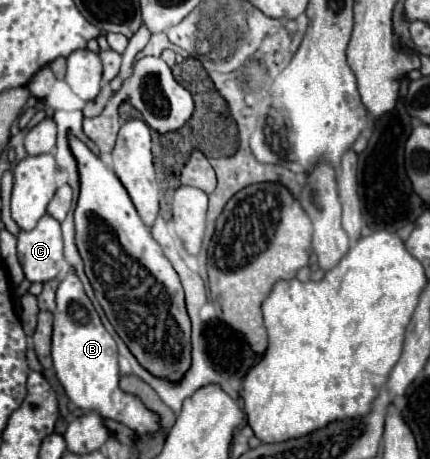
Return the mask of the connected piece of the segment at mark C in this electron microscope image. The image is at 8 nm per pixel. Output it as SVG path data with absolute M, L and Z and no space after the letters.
M44 215L32 231L20 231L18 257L28 281L54 279L66 263L60 223L52 215Z

